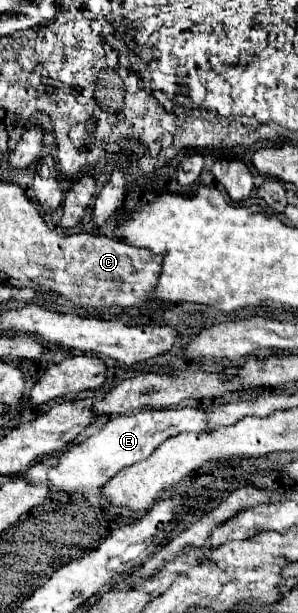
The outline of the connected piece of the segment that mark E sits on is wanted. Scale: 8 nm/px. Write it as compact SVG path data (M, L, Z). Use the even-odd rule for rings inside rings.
M172 408L172 410L144 410L134 416L116 416L104 424L100 432L90 436L86 442L72 446L68 452L58 456L58 466L50 468L50 492L52 494L74 494L74 492L98 492L124 466L132 466L146 460L166 438L180 432L202 432L204 414L196 408Z

